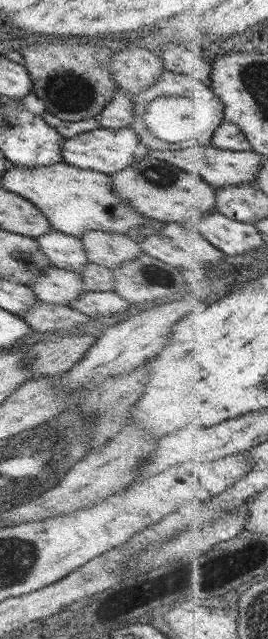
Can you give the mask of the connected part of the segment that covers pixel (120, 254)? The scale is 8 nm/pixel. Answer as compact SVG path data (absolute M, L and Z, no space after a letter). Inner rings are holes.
M89 230L78 236L86 249L89 262L115 268L143 253L141 246L128 234Z

